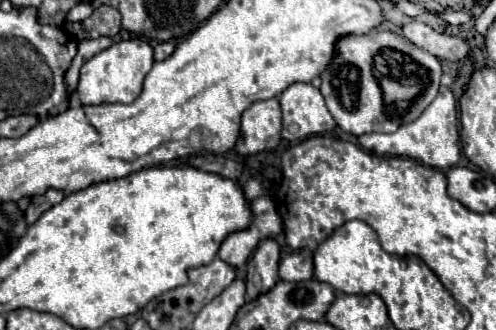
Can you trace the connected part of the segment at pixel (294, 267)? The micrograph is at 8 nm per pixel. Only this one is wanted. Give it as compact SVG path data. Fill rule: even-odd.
M290 253L280 261L280 277L284 281L306 281L312 277L314 265L308 253Z

